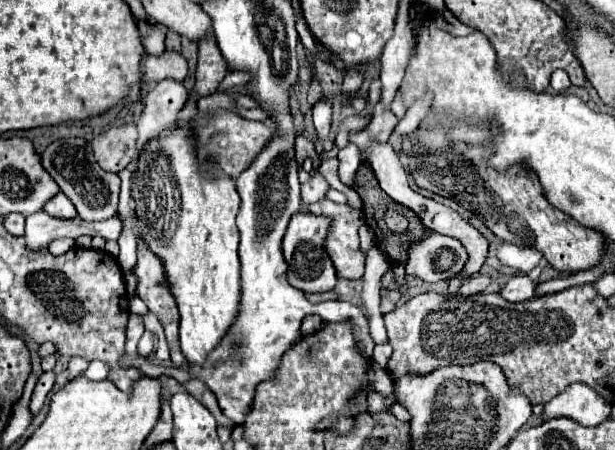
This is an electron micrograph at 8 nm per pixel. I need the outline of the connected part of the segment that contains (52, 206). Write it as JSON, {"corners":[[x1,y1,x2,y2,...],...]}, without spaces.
{"corners":[[58,193,56,197,52,197,46,203,44,211,48,215,52,215,52,217,58,217,58,219,70,219,70,217,76,217,78,215,78,213,74,213,74,205,70,205,70,199,64,197,62,193]]}

